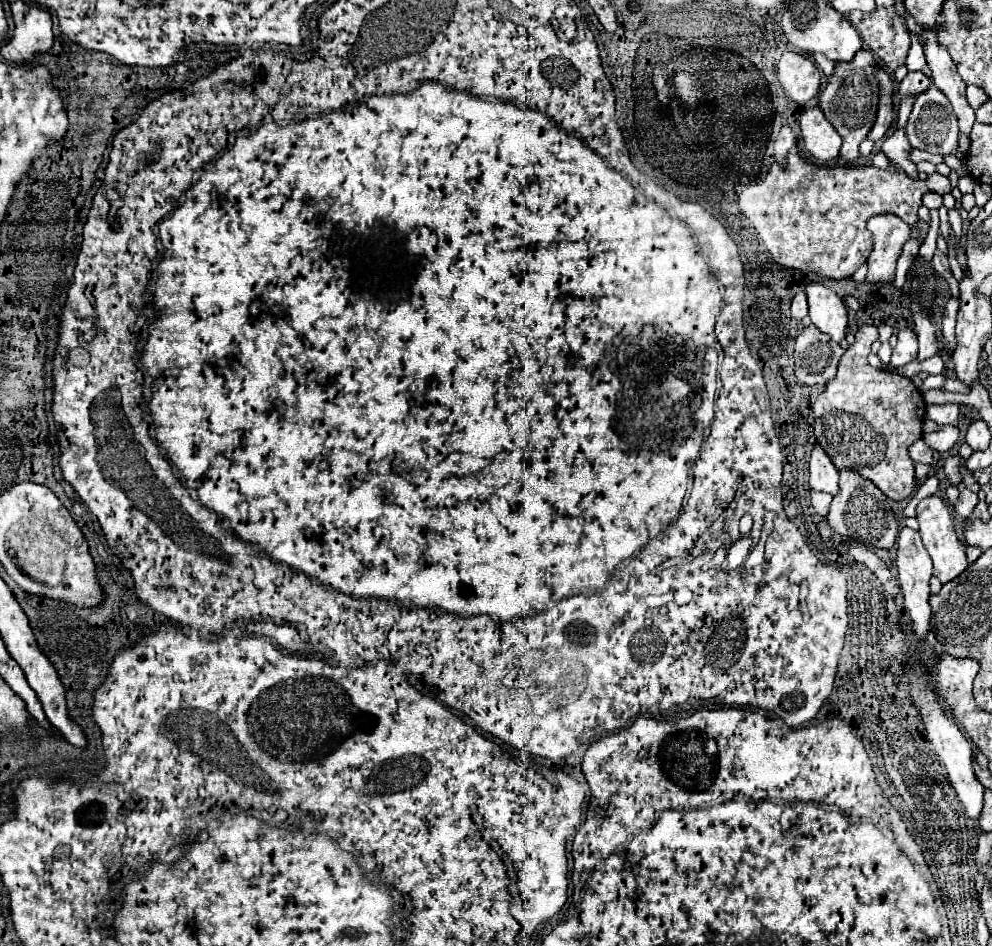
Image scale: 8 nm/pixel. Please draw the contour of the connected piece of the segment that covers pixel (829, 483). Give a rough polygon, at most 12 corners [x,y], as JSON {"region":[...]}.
{"region":[[815,444],[809,458],[809,486],[837,494],[839,474]]}

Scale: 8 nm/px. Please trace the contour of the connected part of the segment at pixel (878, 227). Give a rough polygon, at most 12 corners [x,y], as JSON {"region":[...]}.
{"region":[[873,216],[869,284],[893,282],[911,230],[899,216]]}

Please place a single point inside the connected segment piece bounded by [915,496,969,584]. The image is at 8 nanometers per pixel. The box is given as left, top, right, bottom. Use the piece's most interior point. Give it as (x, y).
(948, 554)

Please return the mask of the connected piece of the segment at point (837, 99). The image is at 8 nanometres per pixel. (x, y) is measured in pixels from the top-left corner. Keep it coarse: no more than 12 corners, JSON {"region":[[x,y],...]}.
{"region":[[871,52],[837,62],[819,108],[859,158],[875,124],[879,68]]}

